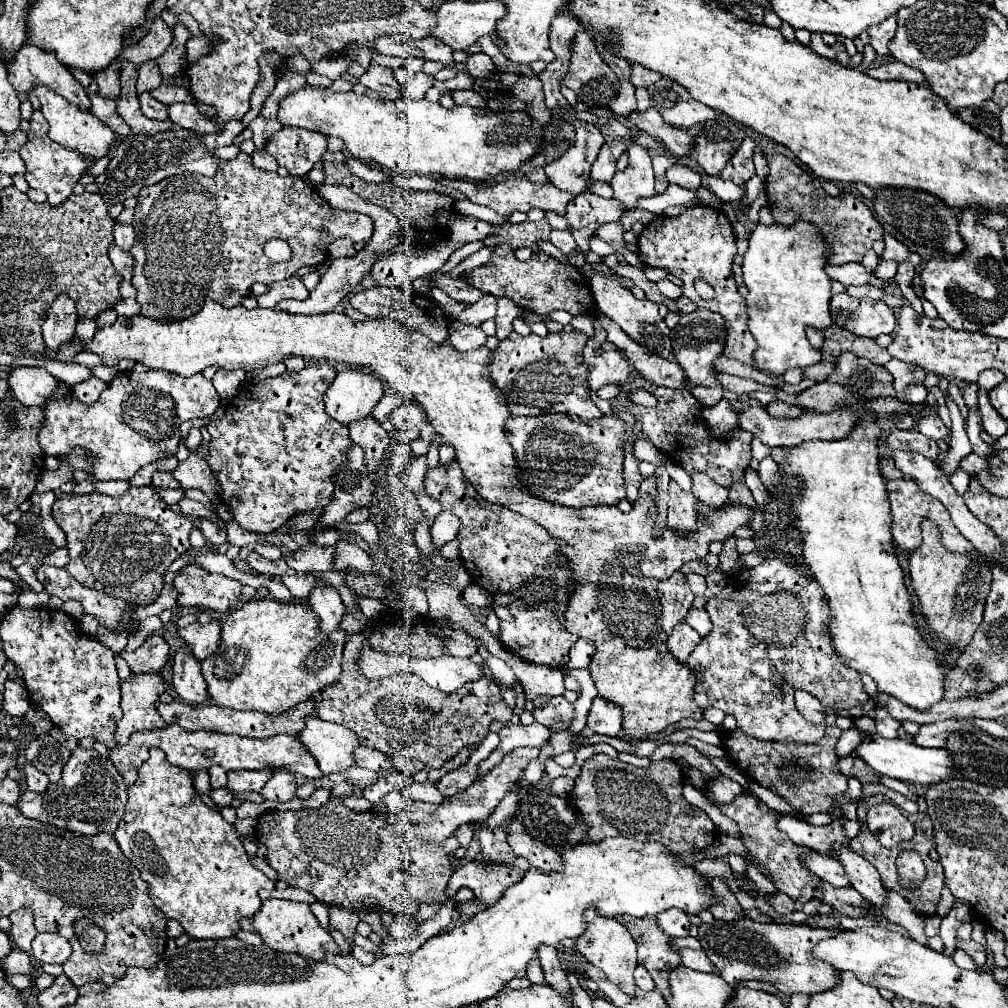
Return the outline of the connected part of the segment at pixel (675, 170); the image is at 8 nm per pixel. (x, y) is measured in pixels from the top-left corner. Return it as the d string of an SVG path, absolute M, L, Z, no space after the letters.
M673 165L667 169L667 181L675 183L679 187L687 187L687 189L695 189L701 183L701 173L685 167L685 165Z

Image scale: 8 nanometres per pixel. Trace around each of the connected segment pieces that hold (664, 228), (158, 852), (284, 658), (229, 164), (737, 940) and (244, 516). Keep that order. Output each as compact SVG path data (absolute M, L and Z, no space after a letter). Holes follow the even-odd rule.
M687 207L675 219L655 219L653 223L649 223L639 235L637 245L639 245L639 259L645 265L667 269L671 275L683 281L683 295L689 297L697 307L707 307L725 317L727 343L725 343L723 355L729 359L737 359L741 363L753 365L753 353L757 343L747 327L747 307L743 303L743 297L737 291L737 285L731 273L737 245L735 245L733 227L727 215L713 207ZM695 279L705 279L715 289L717 293L715 299L703 301L695 293L695 287L693 287Z
M159 749L149 751L149 759L139 767L137 781L127 789L129 799L125 815L115 831L115 841L125 857L139 869L141 879L149 885L149 897L169 919L177 919L185 933L193 939L223 939L239 931L239 919L253 917L261 907L257 891L261 887L275 889L275 883L259 871L247 855L235 825L227 823L221 813L203 803L193 785L193 775L187 769L167 763Z
M273 599L247 601L229 613L221 629L221 645L217 647L215 655L209 655L201 663L209 697L215 705L231 709L259 709L279 715L295 703L311 699L313 693L331 685L341 675L345 641L347 633L341 627L337 627L331 635L323 635L323 631L319 631L319 617L307 603L281 603Z
M245 153L225 161L221 167L221 173L215 177L175 175L155 185L147 185L139 193L133 219L137 237L131 247L131 255L135 257L131 283L137 289L141 315L151 319L185 319L187 315L195 315L195 311L203 307L205 299L215 299L223 307L241 305L241 301L249 297L253 283L269 285L293 277L301 267L325 261L327 247L335 239L347 237L353 243L367 243L373 235L375 223L369 215L333 209L317 195L317 187L311 187L311 183L301 177L279 177L277 173L257 169ZM269 239L283 239L289 243L293 251L289 263L271 263L263 255L263 245Z
M747 915L743 917L743 919L737 919L737 921L715 921L715 923L711 923L711 925L707 925L707 923L703 923L703 925L699 925L699 943L701 943L701 947L703 947L703 951L707 953L707 957L711 959L711 963L717 967L717 971L719 971L719 975L729 983L729 985L735 985L737 981L747 981L747 979L759 979L759 981L769 981L769 983L773 983L783 995L793 995L793 993L807 993L807 995L813 995L813 993L819 993L819 991L825 991L825 989L831 989L831 987L835 987L837 985L837 975L839 975L839 971L835 969L835 967L831 967L829 963L825 963L825 961L819 961L819 959L813 959L811 957L811 949L821 941L821 939L825 939L825 937L831 937L831 935L835 935L835 931L837 929L841 929L841 927L835 927L835 929L811 929L811 927L807 927L807 925L787 925L787 923L755 923L755 921L751 921Z
M321 359L309 361L303 371L283 373L259 383L247 383L239 395L231 399L225 415L207 427L211 435L207 463L221 485L223 503L229 505L239 527L257 533L271 533L287 519L315 507L325 507L331 501L335 487L333 475L339 465L345 463L347 451L353 445L349 427L325 413L323 395L333 383L335 375L337 369Z

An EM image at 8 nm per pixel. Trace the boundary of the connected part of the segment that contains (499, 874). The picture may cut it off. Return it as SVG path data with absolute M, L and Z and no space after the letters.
M515 857L513 865L483 867L483 863L469 861L459 871L455 871L447 885L447 895L455 897L459 887L469 887L481 903L495 905L503 891L515 885L529 869L529 863L523 857Z

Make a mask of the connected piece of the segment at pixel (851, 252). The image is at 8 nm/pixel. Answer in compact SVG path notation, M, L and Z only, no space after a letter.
M781 153L769 155L767 163L769 163L771 173L765 185L769 191L769 209L775 221L791 225L795 219L805 219L819 225L819 229L823 229L823 235L833 245L833 253L829 255L831 265L845 265L849 261L861 261L875 241L883 241L881 223L873 217L869 207L861 199L849 193L829 197L823 191L817 177L811 177L811 173L807 173L805 169L801 169L799 165L795 165L791 159L787 159Z

